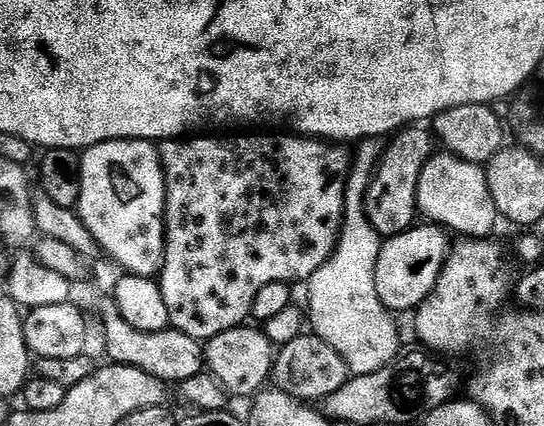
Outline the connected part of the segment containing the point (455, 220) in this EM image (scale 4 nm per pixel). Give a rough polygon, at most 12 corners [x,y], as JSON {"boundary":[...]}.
{"boundary":[[431,155],[418,213],[467,240],[490,239],[501,218],[486,169]]}

